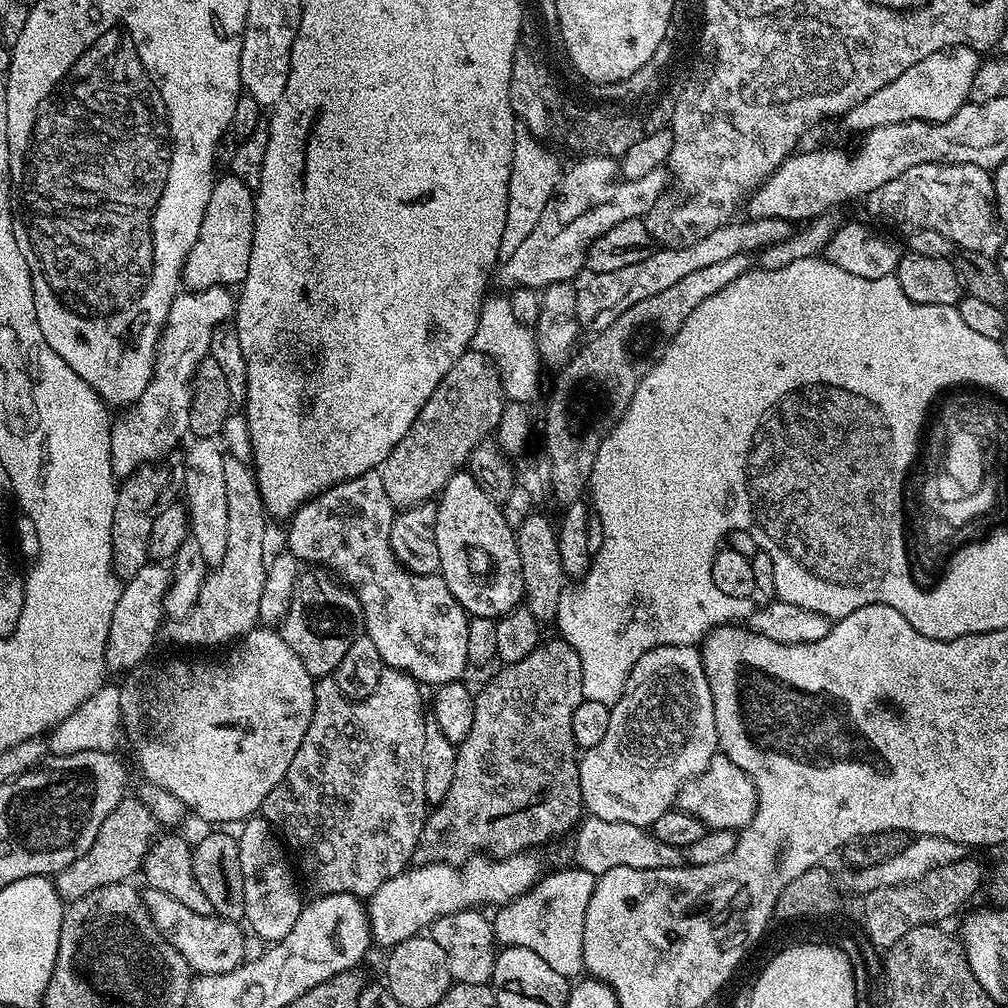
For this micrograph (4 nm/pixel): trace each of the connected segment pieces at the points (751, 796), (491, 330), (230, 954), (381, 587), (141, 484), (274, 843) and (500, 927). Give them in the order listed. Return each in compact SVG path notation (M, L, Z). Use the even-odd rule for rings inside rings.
M717 754L710 758L706 770L684 783L678 797L678 808L679 811L698 818L705 829L739 830L745 828L756 813L756 787L746 773L738 770L734 762L730 762L730 758Z
M492 295L480 306L478 326L474 330L471 351L482 352L489 356L500 371L500 380L504 384L504 395L512 402L529 402L540 388L540 364L542 357L536 344L536 334L516 317L512 304L500 296Z
M148 888L143 893L144 904L148 907L150 918L156 923L156 929L169 940L188 963L193 973L209 976L210 974L226 974L244 963L244 932L241 925L234 920L221 920L219 916L203 916L195 913L190 906L178 902L170 894L162 894L162 890Z
M379 471L364 472L361 476L344 480L325 492L319 492L292 513L292 525L288 524L286 528L287 551L305 565L327 568L356 593L364 611L363 631L374 642L387 667L405 672L424 686L463 681L464 671L470 668L467 656L470 617L454 598L454 594L450 594L443 576L419 576L407 572L396 560L390 546L393 515L394 509L390 498L386 498L386 489L382 486Z
M177 450L168 453L163 460L146 464L131 476L123 477L122 483L116 490L114 502L114 522L112 523L112 571L120 577L121 581L129 580L142 566L149 563L148 547L150 546L150 530L154 526L157 512L161 512L170 503L181 495L184 486L184 454Z
M263 814L248 817L240 830L238 859L242 861L242 882L246 890L244 914L247 923L252 923L253 930L264 942L281 940L290 934L290 930L294 930L294 922L298 922L302 907L300 888L296 885L297 873L294 868L292 873L292 868L288 865L289 853L276 829Z
M575 866L560 868L549 876L548 873L541 875L523 896L516 897L497 911L500 912L494 916L497 941L504 946L526 946L526 950L534 950L534 954L558 970L558 974L579 977L585 971L582 930L586 922L586 906L590 906L590 894L594 894L597 879L586 869Z

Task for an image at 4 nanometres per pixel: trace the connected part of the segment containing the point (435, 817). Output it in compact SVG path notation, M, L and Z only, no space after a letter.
M562 638L556 640L545 639L522 662L504 664L501 672L485 686L481 692L475 693L474 723L470 725L470 734L458 745L456 749L457 766L454 771L454 782L450 785L446 796L429 811L426 822L422 826L420 841L416 847L414 857L416 864L464 864L471 856L483 853L487 850L493 857L512 856L516 852L539 849L539 844L548 844L555 836L571 833L582 818L585 811L582 790L580 789L580 761L578 749L574 742L574 710L583 702L582 694L582 658Z

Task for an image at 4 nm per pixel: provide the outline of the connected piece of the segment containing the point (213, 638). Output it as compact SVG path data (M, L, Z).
M225 455L226 494L228 495L228 517L230 538L226 542L226 554L218 566L207 573L201 588L200 600L188 616L180 620L169 619L163 625L163 639L176 644L224 644L245 636L259 621L259 598L267 570L263 562L262 534L266 531L266 509L260 498L253 469L245 461Z

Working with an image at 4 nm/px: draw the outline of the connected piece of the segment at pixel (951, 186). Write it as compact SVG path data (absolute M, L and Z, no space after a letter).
M919 164L910 166L910 170L902 170L898 178L890 178L886 186L878 186L878 190L868 195L866 204L872 216L881 216L882 219L893 220L896 224L912 224L908 226L913 229L938 230L938 234L946 234L946 238L950 238L957 249L995 257L1006 236L1005 233L1000 233L1002 225L996 214L992 178L993 173L989 169L973 164Z

